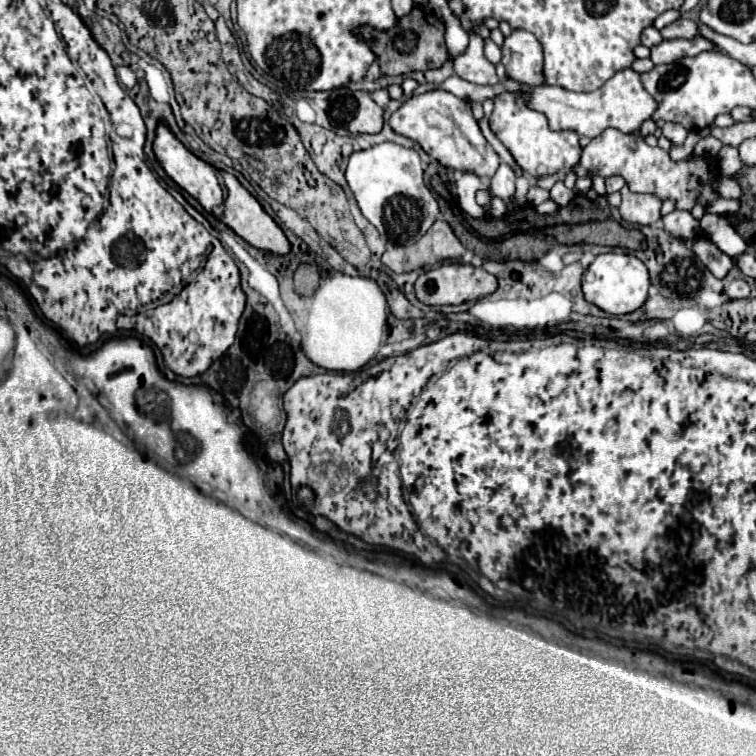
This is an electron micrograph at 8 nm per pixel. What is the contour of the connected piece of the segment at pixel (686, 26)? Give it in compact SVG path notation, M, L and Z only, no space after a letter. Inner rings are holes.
M680 17L680 19L676 19L674 23L670 23L670 25L666 25L664 29L660 29L660 33L662 33L664 39L678 39L678 37L690 39L690 37L696 35L696 23L690 21L690 19Z

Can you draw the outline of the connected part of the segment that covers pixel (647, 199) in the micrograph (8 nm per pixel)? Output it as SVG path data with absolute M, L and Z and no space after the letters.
M622 187L622 203L618 207L620 215L628 223L638 223L638 225L656 225L660 223L660 205L658 197L648 195L648 193L630 193L628 187Z

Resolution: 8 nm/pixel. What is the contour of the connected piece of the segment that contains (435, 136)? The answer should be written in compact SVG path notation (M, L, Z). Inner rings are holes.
M434 89L422 95L414 95L400 105L400 109L390 117L390 127L414 141L436 161L450 169L474 169L480 177L492 177L500 165L498 153L484 139L478 121L472 115L470 103L448 91Z

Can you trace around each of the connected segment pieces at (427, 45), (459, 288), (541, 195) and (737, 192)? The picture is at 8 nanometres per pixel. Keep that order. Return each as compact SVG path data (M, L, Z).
M414 7L410 15L398 19L394 31L378 33L378 43L374 45L374 53L378 55L378 63L384 75L406 75L412 71L428 71L438 69L448 61L448 51L444 43L446 27L434 13L426 13L424 9Z
M454 263L454 265L440 265L436 269L424 271L416 279L416 297L426 305L462 305L466 301L476 301L480 297L492 295L496 287L498 287L496 277L490 275L488 271L472 265Z
M532 185L526 197L528 197L528 201L530 201L530 203L534 203L534 205L540 205L540 203L542 203L542 201L546 201L550 195L548 195L548 191L546 191L546 189L540 189L540 187Z
M718 177L718 193L722 193L722 197L740 199L740 197L742 197L742 187L738 185L738 181L736 181L736 179Z

